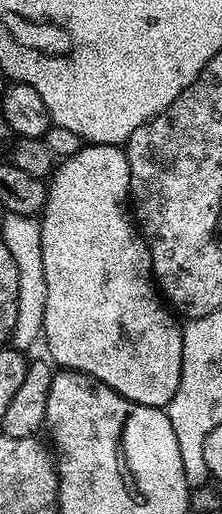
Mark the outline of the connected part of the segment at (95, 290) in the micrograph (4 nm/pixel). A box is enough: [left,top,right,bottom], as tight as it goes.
[39,143,183,408]

